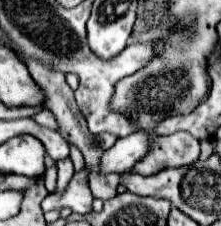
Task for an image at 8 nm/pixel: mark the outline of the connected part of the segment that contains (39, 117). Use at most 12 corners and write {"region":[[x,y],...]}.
{"region":[[49,110],[35,114],[41,126],[59,130],[57,120]]}

